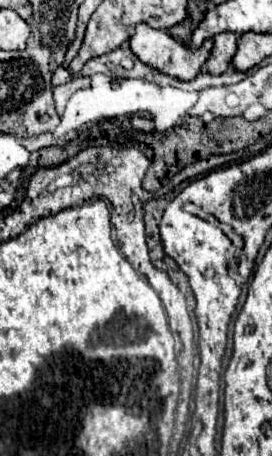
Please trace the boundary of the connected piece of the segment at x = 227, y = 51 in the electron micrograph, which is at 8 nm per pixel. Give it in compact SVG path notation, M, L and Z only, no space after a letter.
M219 33L213 37L213 51L205 61L205 67L211 75L221 75L229 69L233 59L233 51L237 51L237 35L235 33Z

